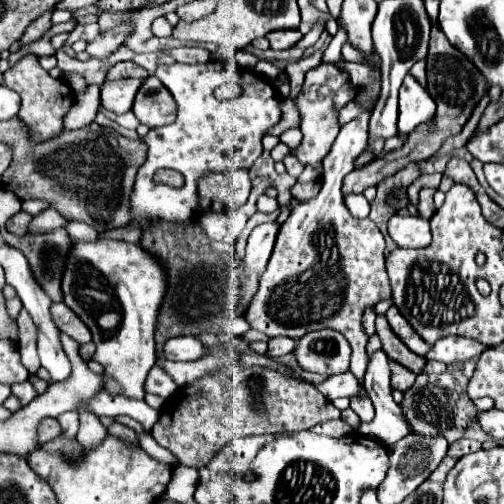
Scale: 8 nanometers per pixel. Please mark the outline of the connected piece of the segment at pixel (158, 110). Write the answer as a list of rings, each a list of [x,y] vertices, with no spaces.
[[[147,77],[137,91],[133,109],[137,119],[147,127],[163,127],[175,121],[177,105],[173,95],[161,85],[157,77]]]

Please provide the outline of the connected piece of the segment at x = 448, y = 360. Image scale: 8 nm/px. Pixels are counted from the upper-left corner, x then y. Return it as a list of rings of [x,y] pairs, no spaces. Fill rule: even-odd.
[[[443,337],[439,339],[431,349],[429,353],[425,355],[427,361],[441,361],[445,365],[451,365],[451,363],[459,363],[459,361],[467,361],[475,355],[481,355],[487,347],[473,341],[473,339],[465,339],[465,337]]]

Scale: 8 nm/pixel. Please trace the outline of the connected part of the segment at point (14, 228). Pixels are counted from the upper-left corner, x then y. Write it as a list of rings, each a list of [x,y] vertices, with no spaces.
[[[19,211],[19,213],[15,213],[9,221],[7,221],[7,225],[5,225],[5,229],[9,231],[9,233],[13,233],[13,235],[25,235],[27,231],[29,231],[29,223],[31,223],[31,215],[29,213],[25,213],[25,211]]]

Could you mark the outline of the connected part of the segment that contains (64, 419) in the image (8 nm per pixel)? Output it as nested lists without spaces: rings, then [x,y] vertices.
[[[61,413],[61,417],[57,417],[57,421],[61,425],[61,433],[67,439],[75,439],[77,437],[77,429],[79,429],[77,413]]]

